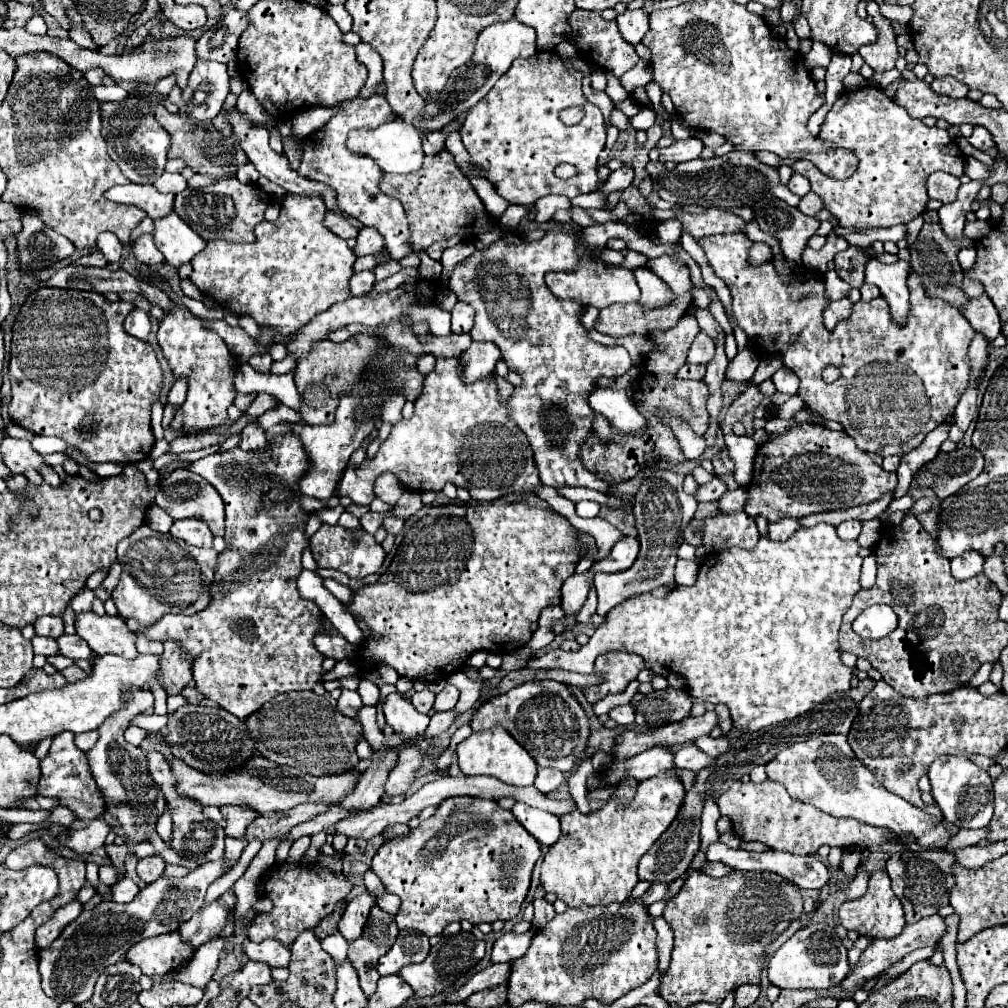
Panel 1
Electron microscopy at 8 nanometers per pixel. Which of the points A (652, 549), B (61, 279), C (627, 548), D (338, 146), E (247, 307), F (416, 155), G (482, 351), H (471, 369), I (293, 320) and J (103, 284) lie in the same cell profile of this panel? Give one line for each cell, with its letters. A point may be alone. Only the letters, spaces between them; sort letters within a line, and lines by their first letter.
A
B J
C
D
E I
F
G H

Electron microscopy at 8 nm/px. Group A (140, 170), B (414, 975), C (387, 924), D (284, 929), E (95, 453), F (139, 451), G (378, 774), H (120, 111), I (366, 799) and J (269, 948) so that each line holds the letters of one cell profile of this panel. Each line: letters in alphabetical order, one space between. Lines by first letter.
A H
B
C
D
E F
G I
J

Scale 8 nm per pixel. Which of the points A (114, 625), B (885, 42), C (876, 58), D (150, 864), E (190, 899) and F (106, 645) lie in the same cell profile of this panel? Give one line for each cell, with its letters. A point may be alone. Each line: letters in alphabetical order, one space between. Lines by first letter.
A F
B C
D
E

